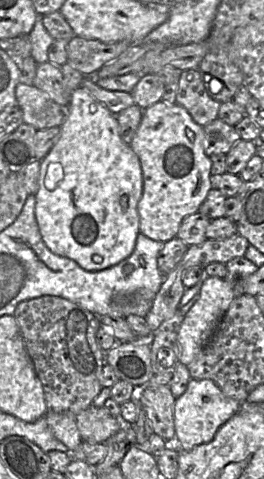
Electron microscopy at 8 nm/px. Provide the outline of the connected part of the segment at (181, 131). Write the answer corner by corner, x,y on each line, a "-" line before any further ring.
160,100
144,109
142,121
130,146
139,157
142,168
143,191
138,203
140,233
154,241
167,242
177,237
182,221
199,211
208,192
212,189
212,162
205,152
203,127
197,124
181,105
168,104

